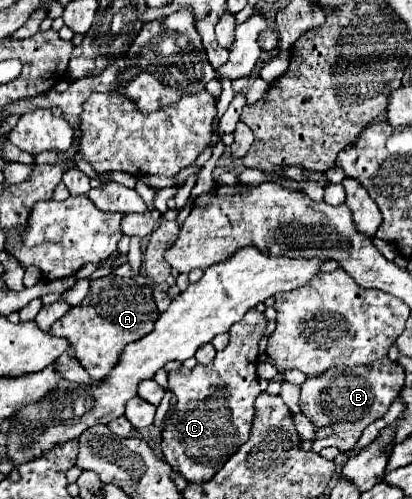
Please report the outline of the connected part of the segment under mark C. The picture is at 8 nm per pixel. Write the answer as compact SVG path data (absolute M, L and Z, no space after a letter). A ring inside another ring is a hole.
M250 310L240 322L236 322L230 328L230 342L228 346L216 354L216 358L202 366L198 364L192 370L182 370L182 372L170 372L170 388L176 396L176 410L170 418L170 424L166 424L162 432L162 454L164 460L180 472L186 482L208 482L214 478L214 474L220 470L222 464L230 460L230 454L238 450L250 434L252 428L252 418L254 418L254 400L258 398L260 384L256 376L256 364L258 364L258 340L262 338L266 328L266 318L258 310Z

